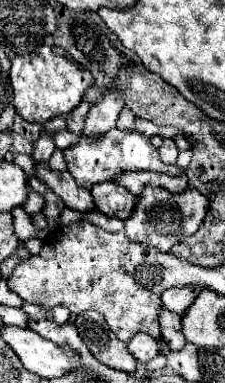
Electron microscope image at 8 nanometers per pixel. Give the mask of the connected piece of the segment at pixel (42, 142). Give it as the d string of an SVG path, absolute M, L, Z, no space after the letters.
M42 135L38 141L32 143L32 147L34 147L32 149L32 159L36 163L46 163L50 159L50 155L54 153L54 149L56 149L56 145L52 141L52 135Z

